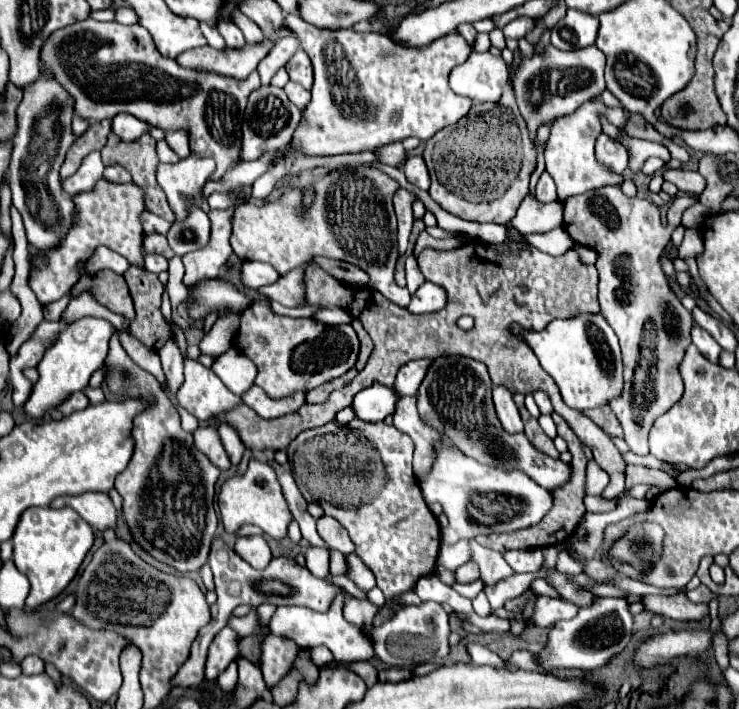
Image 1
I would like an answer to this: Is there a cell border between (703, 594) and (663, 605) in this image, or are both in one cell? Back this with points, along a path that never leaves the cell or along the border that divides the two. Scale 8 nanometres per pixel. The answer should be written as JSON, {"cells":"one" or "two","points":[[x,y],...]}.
{"cells":"two","points":[[686,591],[687,596],[692,601],[695,601],[696,603],[707,604]]}

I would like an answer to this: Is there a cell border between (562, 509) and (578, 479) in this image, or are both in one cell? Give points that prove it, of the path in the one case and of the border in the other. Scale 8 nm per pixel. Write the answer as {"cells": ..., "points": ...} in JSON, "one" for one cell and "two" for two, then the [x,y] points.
{"cells":"one","points":[[566,493]]}

